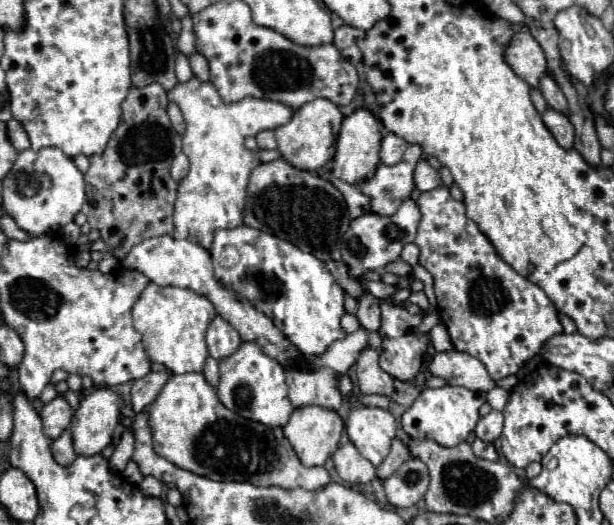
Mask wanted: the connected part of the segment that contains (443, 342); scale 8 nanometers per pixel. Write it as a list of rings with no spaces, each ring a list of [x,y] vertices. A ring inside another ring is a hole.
[[[437,324],[437,326],[433,326],[433,328],[429,330],[429,340],[431,340],[433,348],[439,350],[439,352],[453,348],[451,338],[449,338],[449,332],[447,332],[447,328],[445,328],[443,324]]]

